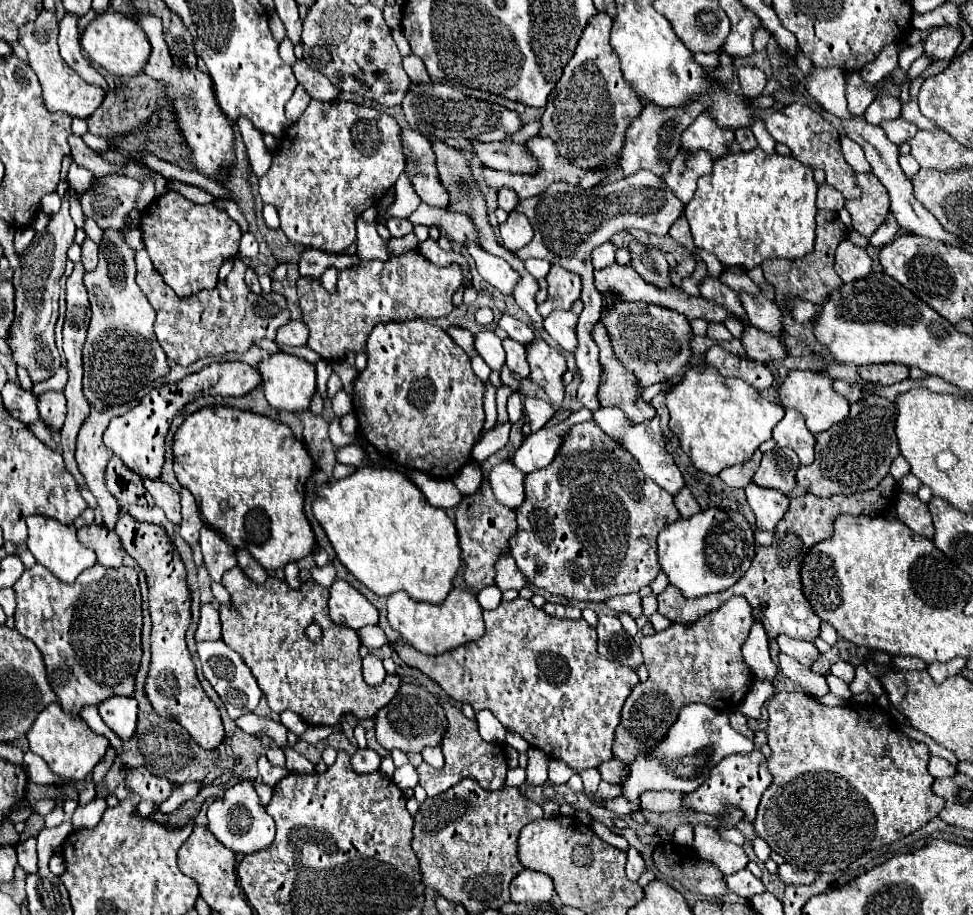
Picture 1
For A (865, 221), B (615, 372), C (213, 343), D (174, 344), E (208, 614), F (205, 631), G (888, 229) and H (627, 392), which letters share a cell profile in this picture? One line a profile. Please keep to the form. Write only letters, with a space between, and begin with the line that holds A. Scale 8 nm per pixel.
A
B H
C D
E F
G

